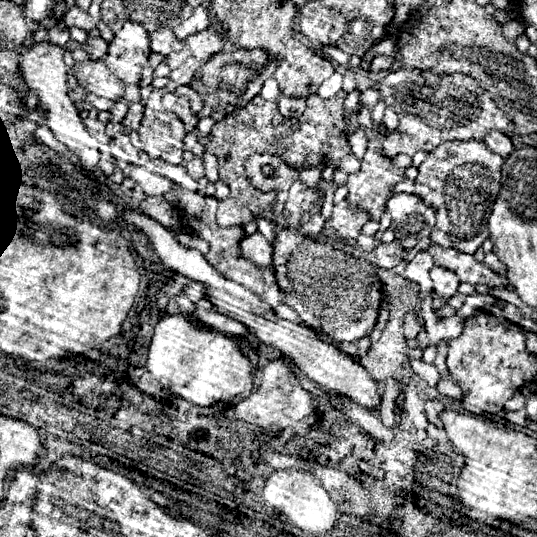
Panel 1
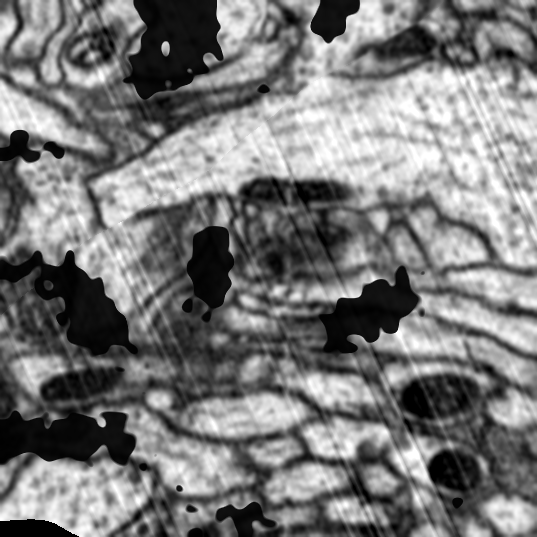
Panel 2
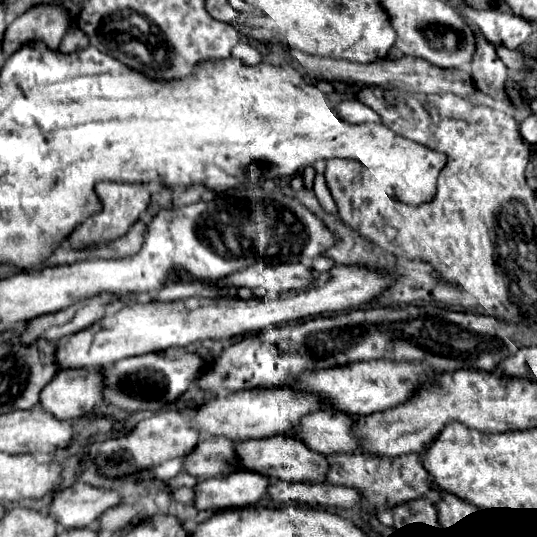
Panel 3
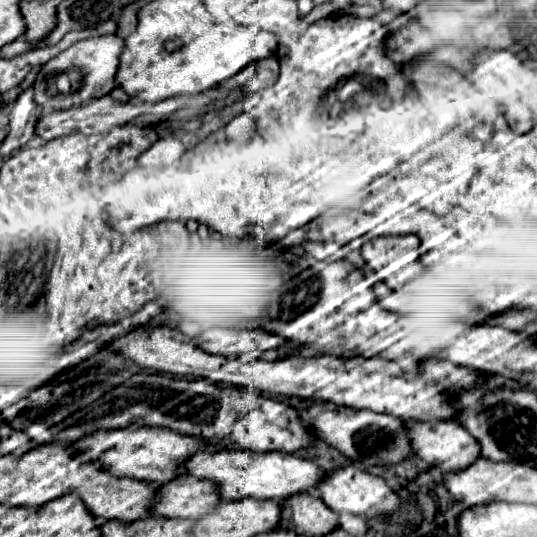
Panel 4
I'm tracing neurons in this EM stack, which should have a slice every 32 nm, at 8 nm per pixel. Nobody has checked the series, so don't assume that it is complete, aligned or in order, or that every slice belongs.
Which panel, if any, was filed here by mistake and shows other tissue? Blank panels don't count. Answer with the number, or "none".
1

